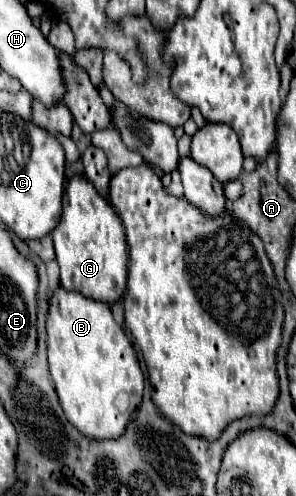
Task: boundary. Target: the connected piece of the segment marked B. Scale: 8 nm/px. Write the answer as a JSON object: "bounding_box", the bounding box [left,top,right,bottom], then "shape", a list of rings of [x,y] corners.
{"bounding_box":[47,288,143,440],"shape":[[[59,288],[49,302],[47,316],[47,348],[49,348],[49,370],[59,394],[59,402],[65,410],[67,420],[87,438],[109,440],[119,438],[129,424],[129,418],[137,410],[143,398],[143,372],[133,350],[131,340],[127,338],[123,326],[113,320],[111,308],[99,300],[85,298],[77,292],[67,292]]]}

